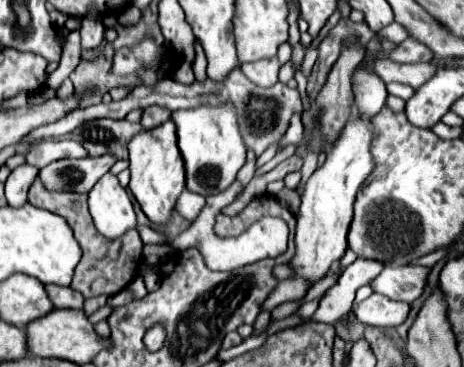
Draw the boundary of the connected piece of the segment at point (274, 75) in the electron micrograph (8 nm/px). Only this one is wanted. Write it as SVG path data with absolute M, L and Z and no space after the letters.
M276 57L272 59L260 59L254 63L244 63L242 65L244 75L252 79L258 87L272 87L278 83L278 71L280 71L280 61Z

